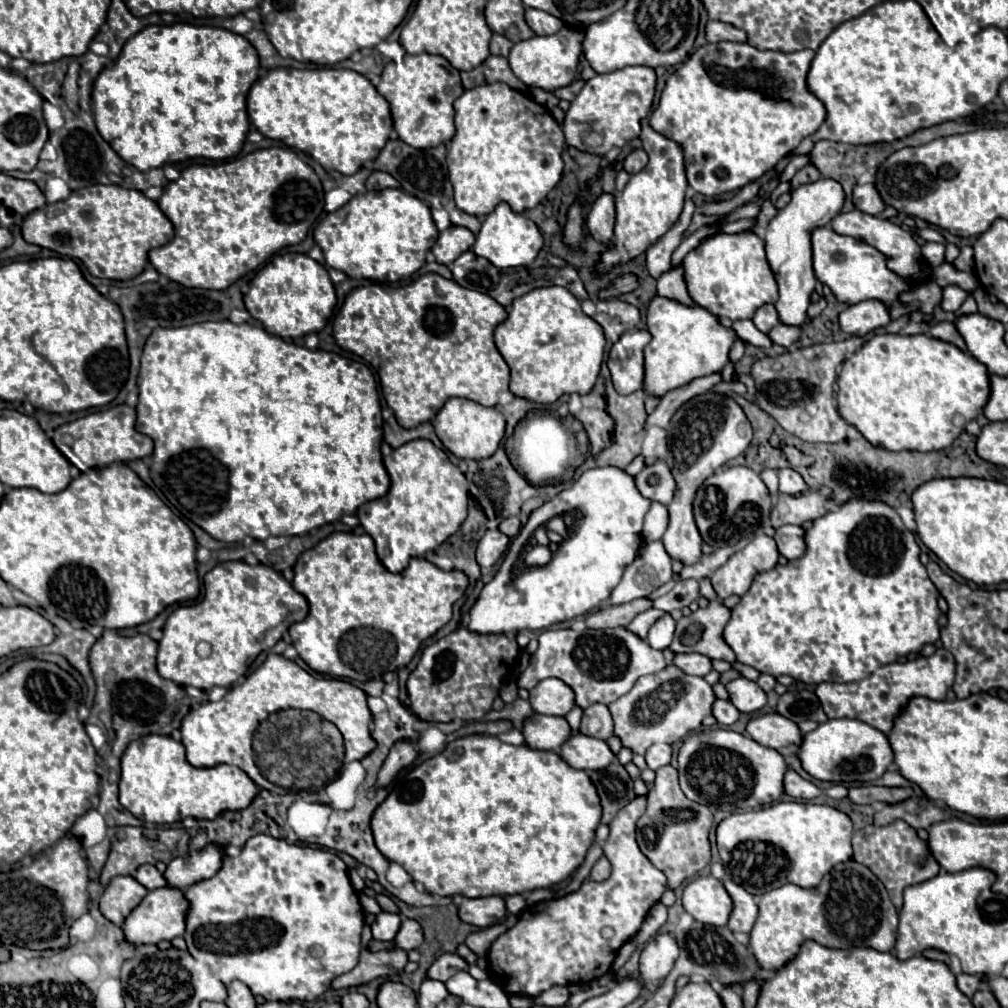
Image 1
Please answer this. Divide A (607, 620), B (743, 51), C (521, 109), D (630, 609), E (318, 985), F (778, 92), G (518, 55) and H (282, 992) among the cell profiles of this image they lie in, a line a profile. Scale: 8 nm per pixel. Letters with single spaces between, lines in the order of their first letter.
A D
B F
C
E H
G

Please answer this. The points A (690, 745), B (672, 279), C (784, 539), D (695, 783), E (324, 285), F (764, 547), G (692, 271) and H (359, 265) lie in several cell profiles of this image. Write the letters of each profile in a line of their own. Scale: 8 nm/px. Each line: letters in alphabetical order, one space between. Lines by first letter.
A D
B
C
E
F
G
H

